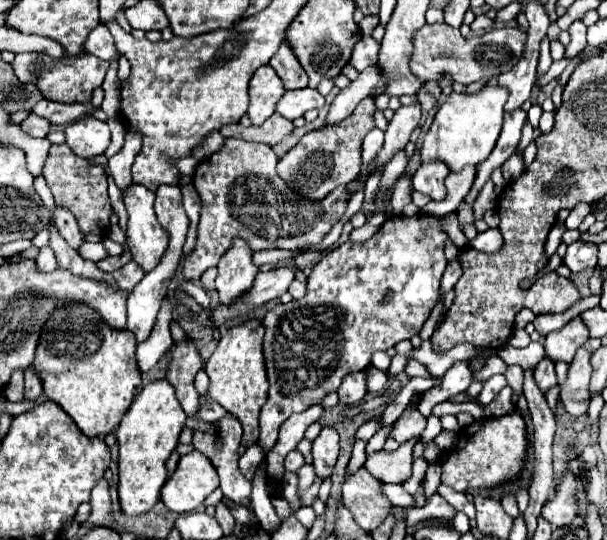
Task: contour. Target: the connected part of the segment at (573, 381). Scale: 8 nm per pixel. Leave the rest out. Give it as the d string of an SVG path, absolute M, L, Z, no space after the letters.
M579 348L569 364L567 382L561 386L561 402L573 416L587 414L589 408L589 378L591 378L591 352Z

